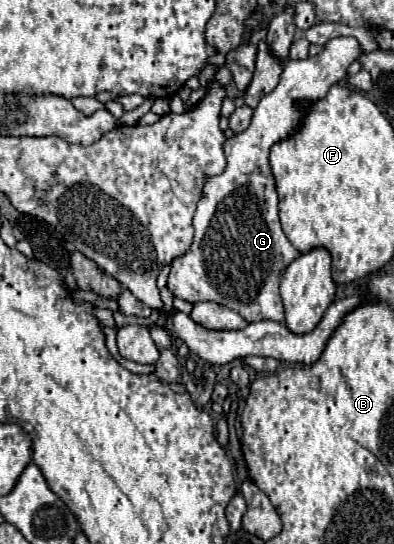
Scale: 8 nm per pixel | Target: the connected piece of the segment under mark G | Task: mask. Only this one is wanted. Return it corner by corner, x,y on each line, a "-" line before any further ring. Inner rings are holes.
333,38
325,44
321,54
307,60
289,60
289,64
283,68
281,82
277,84
277,88
269,96
265,96
261,104
255,108
251,126
225,142
227,166
219,176
211,176
205,180
203,196
197,204
197,212
193,218
193,226
195,226
193,246
187,254
171,262
167,288
177,298
183,298
191,304
201,302
201,300
217,302
221,306
235,310
245,320
283,320
279,280
285,268
299,256
299,250
291,246
291,242
287,240
279,224
279,214
277,214
279,200
275,192
275,178
269,168
269,150
273,144
287,140
299,130
309,106
325,98
329,88
339,84
347,76
347,66
353,60
357,60
359,54
361,54
361,48
355,38

